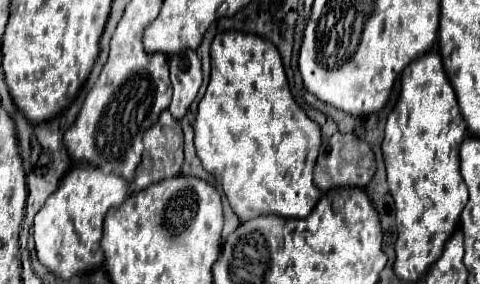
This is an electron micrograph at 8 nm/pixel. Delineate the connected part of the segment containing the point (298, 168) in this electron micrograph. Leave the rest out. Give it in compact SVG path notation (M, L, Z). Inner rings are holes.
M230 30L217 34L213 44L211 44L211 80L209 80L209 86L207 86L203 100L199 102L199 112L195 118L195 148L197 148L197 156L201 158L201 164L205 166L205 170L209 170L221 182L223 192L225 192L233 212L239 216L239 220L245 222L245 220L255 218L259 214L277 214L283 218L305 218L313 210L317 200L321 198L321 190L313 184L313 166L315 166L319 146L321 146L321 130L293 100L281 56L279 56L277 48L273 46L273 42L269 42L261 36L255 36L255 34L239 31Z

